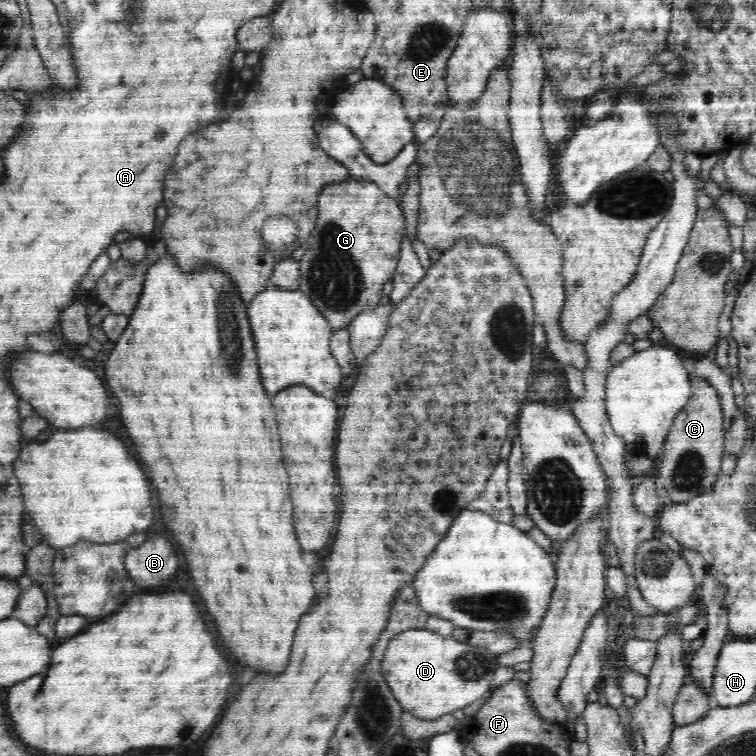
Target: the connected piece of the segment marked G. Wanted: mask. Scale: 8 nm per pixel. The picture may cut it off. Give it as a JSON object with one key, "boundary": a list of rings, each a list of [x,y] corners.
{"boundary":[[[352,178],[342,184],[328,185],[317,198],[317,221],[301,264],[301,284],[298,287],[307,294],[324,318],[328,318],[332,330],[348,329],[361,312],[377,309],[382,298],[382,286],[392,281],[404,238],[404,213],[396,199],[388,197],[376,182]]]}

